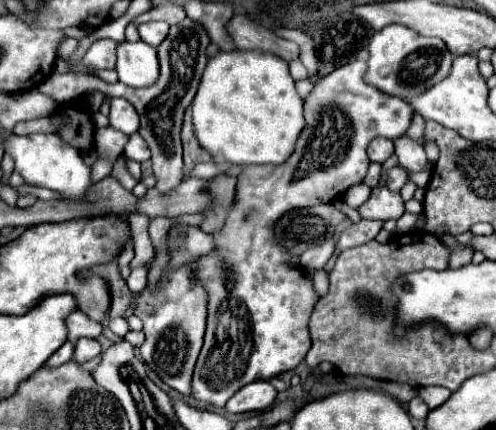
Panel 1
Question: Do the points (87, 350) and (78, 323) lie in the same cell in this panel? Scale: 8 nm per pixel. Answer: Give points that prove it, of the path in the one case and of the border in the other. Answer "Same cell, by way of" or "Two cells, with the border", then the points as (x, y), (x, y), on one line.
Two cells, with the border (74, 343), (76, 343), (80, 338), (83, 337), (97, 339)

